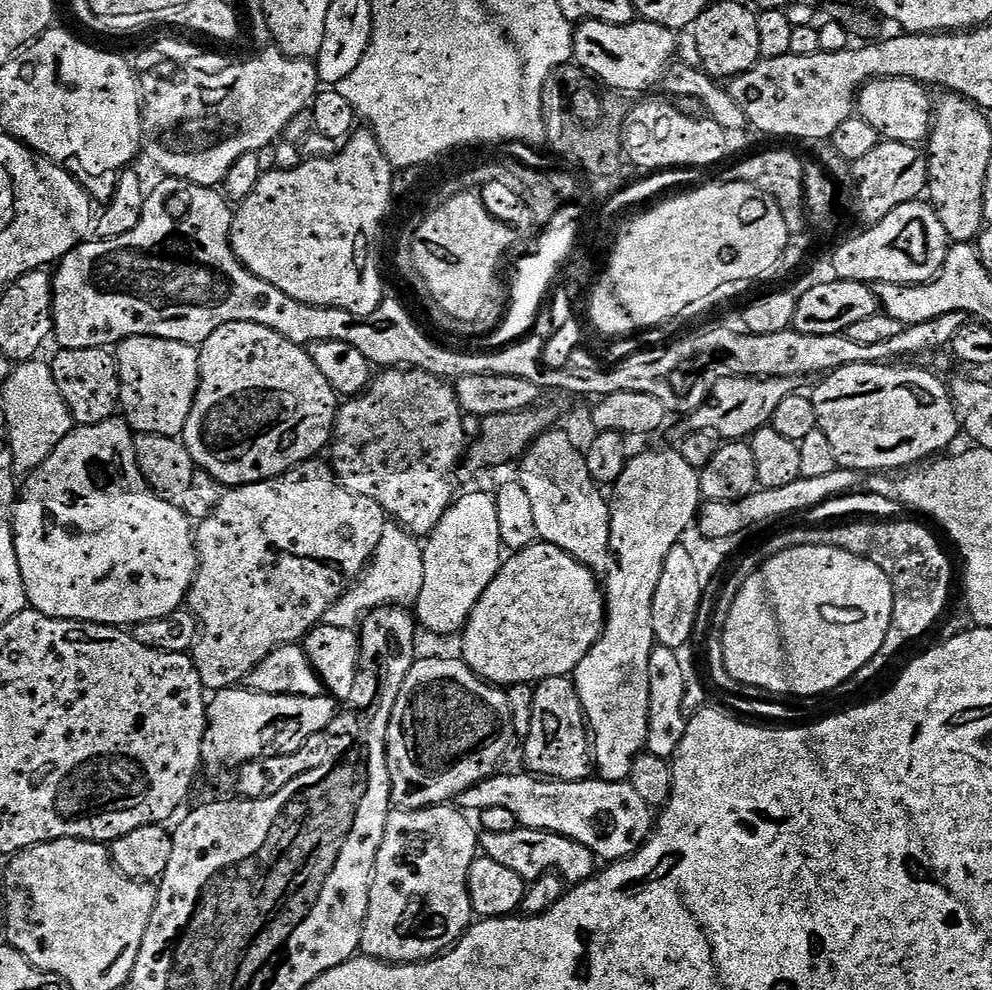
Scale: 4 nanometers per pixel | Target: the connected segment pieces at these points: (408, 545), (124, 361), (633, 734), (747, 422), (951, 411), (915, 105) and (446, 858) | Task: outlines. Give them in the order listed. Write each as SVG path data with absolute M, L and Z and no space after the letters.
M387 519L383 524L382 539L369 561L367 570L361 575L359 582L349 587L340 600L327 610L322 622L337 626L338 629L354 630L364 616L376 608L408 608L415 605L421 596L424 581L425 562L421 543L395 520Z
M135 336L120 343L115 358L120 365L120 402L128 427L136 434L149 432L179 437L200 389L199 351L182 342Z
M678 450L672 452L644 452L641 456L633 455L628 461L626 470L621 474L619 480L614 485L616 491L616 501L611 501L612 521L610 522L610 550L614 563L606 573L606 619L604 621L604 631L600 633L600 639L596 645L588 652L586 658L582 658L580 665L576 667L574 679L576 689L580 695L580 701L584 707L584 715L588 717L588 727L591 739L594 741L594 768L601 780L627 781L631 774L631 767L634 766L636 757L645 751L648 743L648 707L650 706L650 654L653 648L657 647L657 640L654 632L654 606L655 591L658 590L659 579L662 577L663 564L667 560L672 547L679 545L684 540L684 531L688 527L697 523L698 513L702 507L702 497L700 495L700 473Z
M724 376L713 386L712 397L691 413L691 427L714 430L728 442L743 441L771 421L774 410L778 410L782 398L797 391L796 384L797 381L791 376Z
M888 362L842 366L827 373L816 392L811 393L812 405L816 411L816 426L826 434L839 467L861 474L904 470L940 454L935 452L950 447L955 442L956 435L961 435L962 425L956 415L956 405L952 403L952 393L947 383L943 384L934 373L927 372L924 368L892 367L896 366Z
M870 80L860 90L858 115L870 122L884 140L920 146L927 141L934 123L934 100L928 97L928 92L916 80Z
M437 806L435 808L414 808L411 810L392 810L388 814L388 825L382 838L382 846L376 855L376 873L372 876L372 889L370 890L370 902L368 913L364 919L364 929L360 939L360 952L371 960L383 960L385 964L423 964L425 960L435 960L445 950L452 947L456 941L461 940L464 933L474 923L474 913L470 902L470 890L468 889L468 875L470 866L478 858L478 832L467 820L459 807Z

